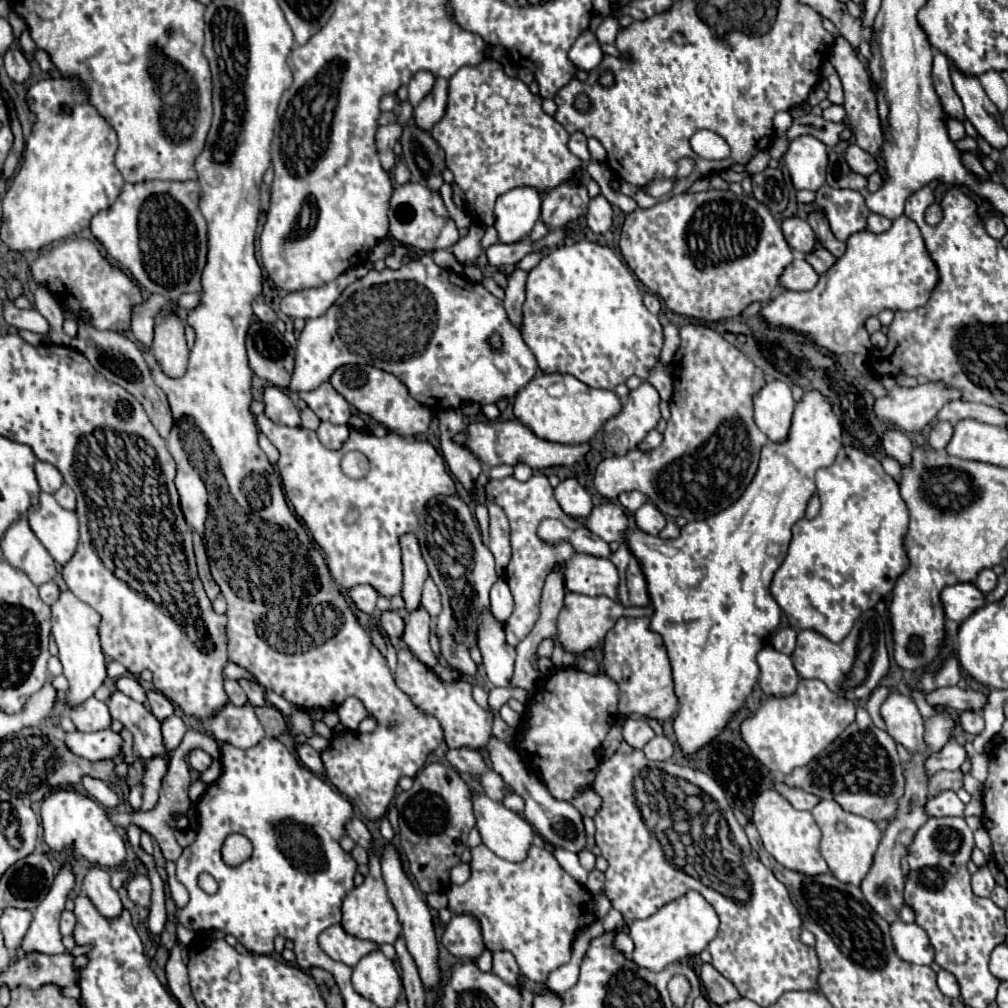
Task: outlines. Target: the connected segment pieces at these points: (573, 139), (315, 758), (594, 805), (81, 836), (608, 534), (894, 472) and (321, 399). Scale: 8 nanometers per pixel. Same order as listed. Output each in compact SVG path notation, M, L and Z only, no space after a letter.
M576 131L570 135L570 141L568 141L568 147L570 151L580 159L584 161L584 165L588 165L591 160L590 151L588 151L588 139L582 131Z
M298 743L296 745L296 753L300 757L300 761L314 773L322 775L324 773L324 767L322 767L322 759L320 759L320 753L314 751L308 743Z
M588 789L588 791L584 791L582 795L574 797L570 803L572 803L582 815L586 815L586 817L594 817L594 813L596 813L598 807L600 807L600 799L598 799L598 795L596 795L592 789Z
M54 789L42 799L42 827L44 841L52 851L66 851L74 845L76 857L86 857L92 865L114 869L126 861L126 839L122 831L112 823L110 813L98 801L82 795L76 789Z
M604 503L592 509L592 515L584 527L588 527L592 533L596 533L598 537L602 537L608 543L612 541L620 543L628 529L628 519L620 505Z
M884 457L882 459L882 467L884 467L884 471L890 475L890 477L894 477L896 481L900 479L900 463L896 461L896 459L892 459L892 457Z
M326 381L314 391L300 391L298 393L308 407L322 419L334 425L346 425L350 419L350 403Z

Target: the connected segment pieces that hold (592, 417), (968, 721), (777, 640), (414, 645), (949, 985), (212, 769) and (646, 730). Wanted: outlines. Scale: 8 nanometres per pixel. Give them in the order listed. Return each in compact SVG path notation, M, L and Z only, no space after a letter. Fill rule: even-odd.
M540 375L530 381L530 431L546 441L562 445L588 443L606 419L620 411L620 399L614 391L592 389L572 375Z
M962 711L960 713L960 725L962 725L964 731L974 733L974 735L984 731L984 719L976 711Z
M782 627L780 631L776 631L772 645L774 645L774 649L778 649L782 653L792 655L792 651L796 647L796 631L792 627Z
M426 609L412 611L402 633L402 641L410 647L410 651L428 667L434 667L438 663L436 655L430 649L430 615Z
M938 971L938 989L946 995L946 997L960 997L960 987L958 981L952 973L948 971Z
M214 761L206 771L202 771L200 773L200 779L204 781L204 783L214 783L216 779L218 779L218 775L222 773L222 767L220 767L220 763L218 761Z
M630 717L624 721L624 741L628 745L642 749L652 737L654 737L654 731L644 721L630 719Z

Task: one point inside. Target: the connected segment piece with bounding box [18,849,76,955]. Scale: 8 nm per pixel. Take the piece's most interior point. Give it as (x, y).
(44, 936)

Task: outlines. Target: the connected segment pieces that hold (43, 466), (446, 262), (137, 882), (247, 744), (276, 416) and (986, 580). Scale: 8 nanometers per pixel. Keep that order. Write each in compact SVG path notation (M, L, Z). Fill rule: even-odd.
M36 461L36 477L38 477L40 489L42 489L44 493L54 495L54 493L62 487L62 475L60 475L60 471L58 471L54 465L50 465L50 463Z
M436 250L431 255L438 266L456 274L462 274L464 266L456 260L450 250Z
M134 875L128 883L126 883L126 889L128 889L128 897L142 905L144 909L150 909L150 895L152 895L152 885L150 885L150 879L148 877L142 877L142 875Z
M226 703L210 719L206 719L206 725L214 739L240 749L256 747L264 739L264 729L250 705L234 707L232 703Z
M268 387L264 391L264 403L266 403L266 415L280 425L298 427L300 425L300 411L292 403L292 399L278 387Z
M984 569L978 579L974 581L974 585L982 591L982 593L990 593L996 585L998 585L998 575L992 569Z

